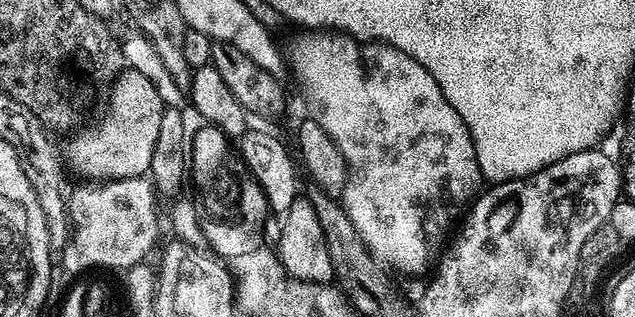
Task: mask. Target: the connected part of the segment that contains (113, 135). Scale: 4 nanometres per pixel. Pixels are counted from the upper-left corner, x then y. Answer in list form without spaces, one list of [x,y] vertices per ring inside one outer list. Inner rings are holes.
[[[125,68],[117,74],[110,93],[112,95],[108,98],[108,111],[104,119],[93,130],[84,130],[80,134],[80,170],[88,178],[100,178],[96,180],[147,175],[165,105],[154,84],[131,68]]]

